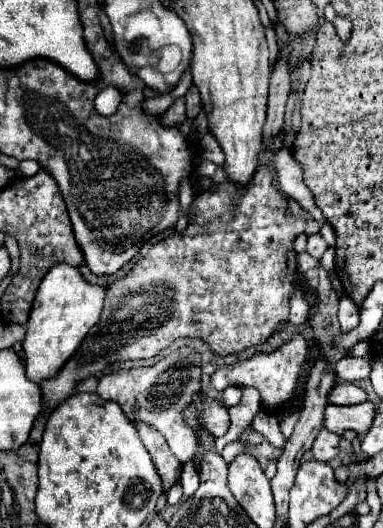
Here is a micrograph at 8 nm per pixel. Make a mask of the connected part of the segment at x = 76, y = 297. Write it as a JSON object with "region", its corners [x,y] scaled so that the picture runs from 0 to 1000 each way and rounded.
{"region":[[[149,498],[138,509],[128,509],[86,570],[86,585],[70,608],[70,634],[60,642],[60,665],[70,676],[65,699],[91,725],[107,725],[112,718],[144,710],[144,703],[154,703],[154,695],[191,672],[232,623],[258,608],[269,566],[274,544],[232,536],[201,506]]]}

